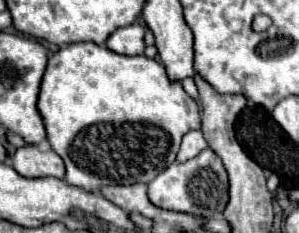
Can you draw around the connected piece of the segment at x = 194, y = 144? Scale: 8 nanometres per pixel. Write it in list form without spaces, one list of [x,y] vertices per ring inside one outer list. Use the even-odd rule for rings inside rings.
[[[200,130],[190,132],[190,134],[186,134],[186,138],[182,140],[182,148],[180,148],[176,160],[178,160],[178,162],[186,162],[186,160],[198,156],[204,148],[208,148],[208,144],[206,144],[202,132],[200,132]]]

